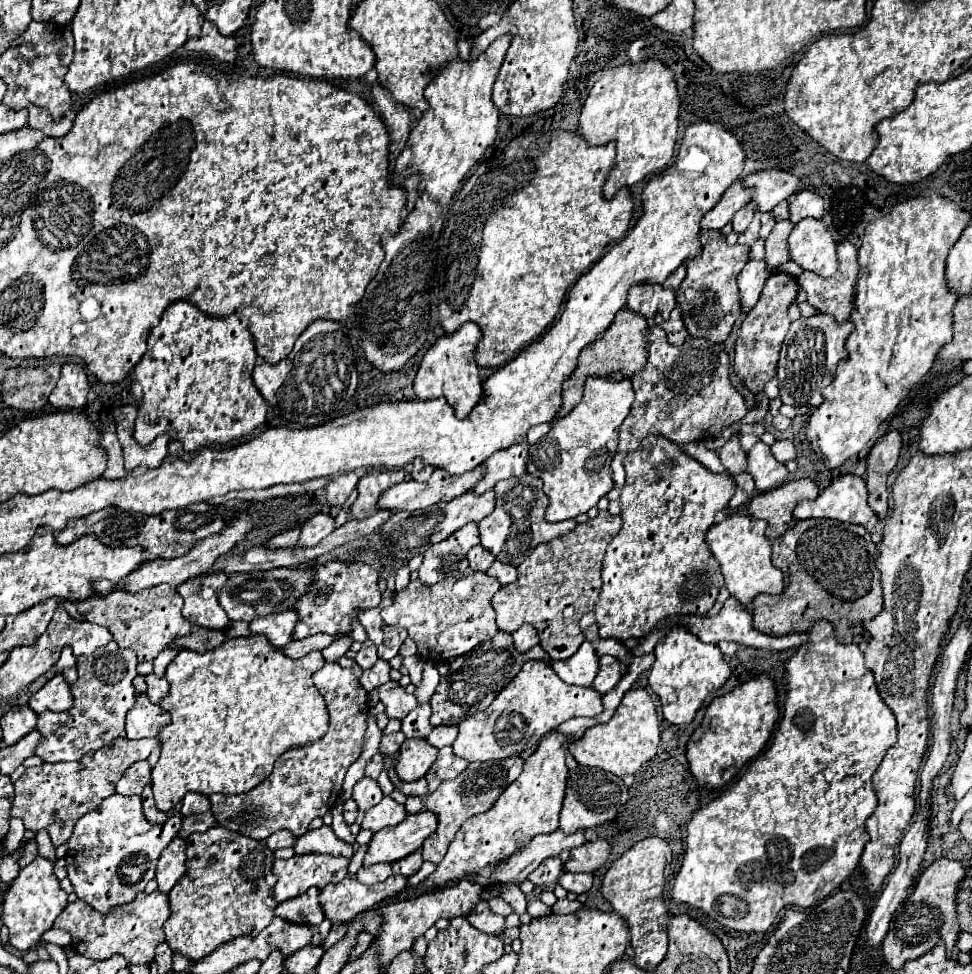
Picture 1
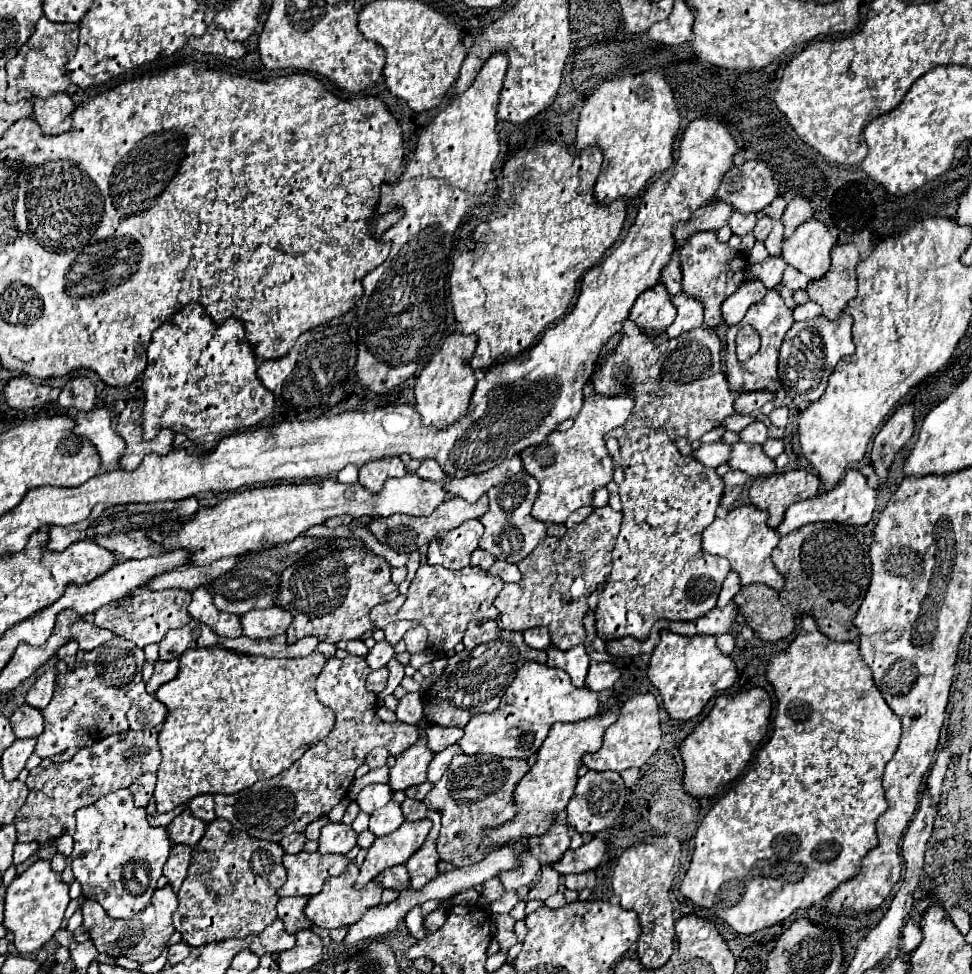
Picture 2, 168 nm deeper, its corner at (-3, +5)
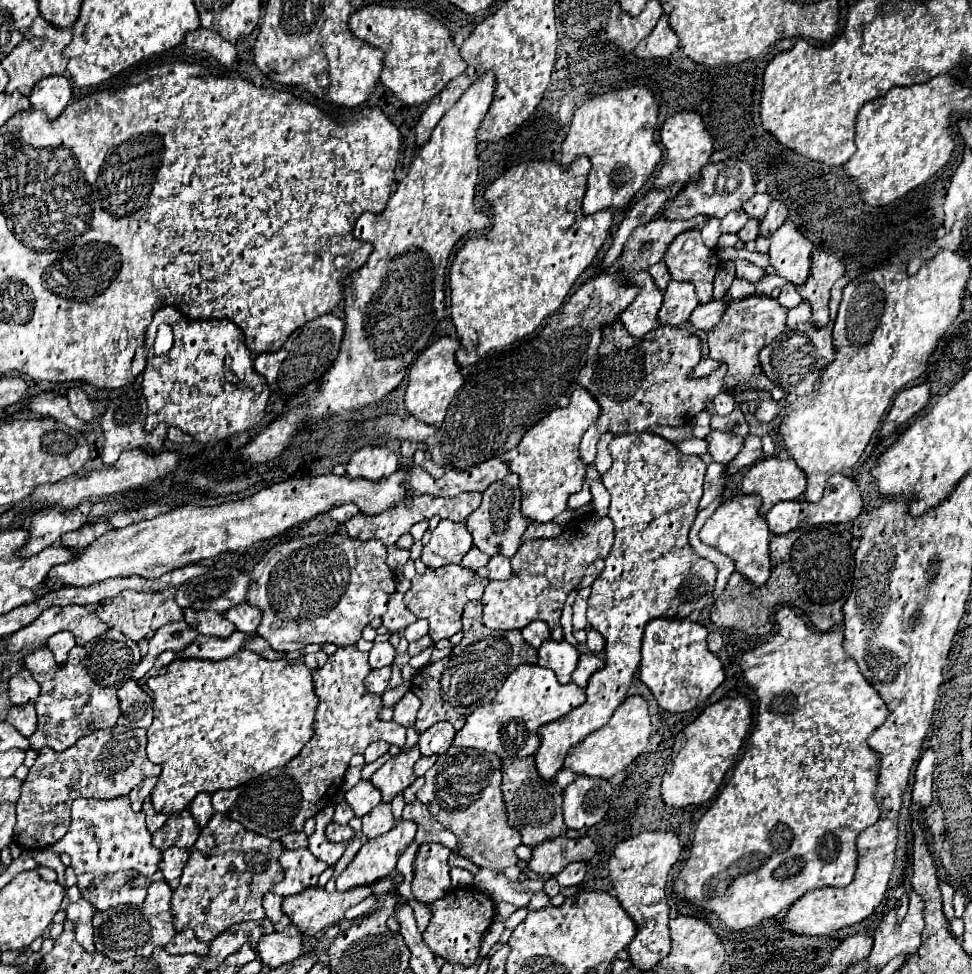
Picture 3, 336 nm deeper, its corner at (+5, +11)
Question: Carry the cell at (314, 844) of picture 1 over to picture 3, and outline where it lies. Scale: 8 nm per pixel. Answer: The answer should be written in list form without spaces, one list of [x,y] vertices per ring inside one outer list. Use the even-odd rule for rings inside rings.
[[[332,821],[326,827],[326,837],[328,837],[328,841],[334,841],[334,843],[338,843],[338,841],[350,841],[352,835],[354,835],[354,831],[350,829],[350,825],[340,825],[340,823]]]

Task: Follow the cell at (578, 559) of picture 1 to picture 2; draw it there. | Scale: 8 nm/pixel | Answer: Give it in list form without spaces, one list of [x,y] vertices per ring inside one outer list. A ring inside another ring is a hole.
[[[600,507],[594,509],[588,519],[584,519],[580,525],[570,527],[564,537],[546,537],[542,539],[536,549],[518,563],[518,569],[522,573],[522,579],[518,583],[504,583],[502,591],[494,599],[494,605],[498,609],[496,623],[500,629],[506,631],[526,631],[532,627],[548,627],[552,645],[568,651],[580,643],[586,641],[586,631],[582,625],[582,617],[588,611],[588,597],[606,583],[610,571],[612,571],[612,549],[616,545],[616,535],[620,533],[622,515],[614,511],[612,507]]]

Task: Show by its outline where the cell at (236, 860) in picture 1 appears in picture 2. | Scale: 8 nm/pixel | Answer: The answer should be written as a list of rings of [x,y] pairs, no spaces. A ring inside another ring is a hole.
[[[214,819],[200,843],[194,847],[188,877],[184,879],[178,893],[178,909],[172,915],[174,929],[182,935],[182,941],[192,947],[202,947],[214,941],[226,941],[234,937],[246,937],[264,931],[278,915],[278,889],[286,881],[286,869],[282,865],[284,849],[278,843],[250,837],[246,831],[236,831],[228,821]]]

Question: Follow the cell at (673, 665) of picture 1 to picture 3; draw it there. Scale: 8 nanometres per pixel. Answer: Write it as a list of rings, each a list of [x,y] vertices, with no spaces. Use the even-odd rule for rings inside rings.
[[[652,619],[644,629],[644,653],[640,661],[640,679],[654,693],[658,705],[670,713],[694,709],[706,701],[724,681],[720,659],[706,645],[706,627],[688,619]]]

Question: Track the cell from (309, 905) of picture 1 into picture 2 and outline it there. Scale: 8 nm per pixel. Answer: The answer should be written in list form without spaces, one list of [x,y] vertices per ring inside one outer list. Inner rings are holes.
[[[284,897],[278,901],[278,917],[284,921],[284,927],[288,933],[296,933],[300,929],[310,929],[312,923],[304,915],[304,907],[308,903],[308,897]]]

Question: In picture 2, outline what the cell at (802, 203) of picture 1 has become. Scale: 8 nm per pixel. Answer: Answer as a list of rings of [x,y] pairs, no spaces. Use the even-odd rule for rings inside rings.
[[[794,197],[794,199],[788,203],[788,207],[786,207],[784,215],[782,215],[784,237],[790,237],[790,235],[796,231],[798,225],[802,225],[804,221],[808,221],[808,219],[812,217],[812,213],[814,213],[814,209],[812,209],[810,201],[806,201],[806,199],[802,199],[802,197]]]

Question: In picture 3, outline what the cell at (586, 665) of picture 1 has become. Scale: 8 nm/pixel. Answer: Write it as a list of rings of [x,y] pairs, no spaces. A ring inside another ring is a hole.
[[[548,639],[538,649],[538,665],[554,669],[556,679],[568,683],[578,665],[578,651],[568,641]]]

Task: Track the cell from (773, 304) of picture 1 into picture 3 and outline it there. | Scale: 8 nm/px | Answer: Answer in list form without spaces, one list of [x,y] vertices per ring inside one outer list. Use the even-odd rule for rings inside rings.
[[[750,295],[746,299],[732,301],[722,317],[722,321],[708,331],[708,347],[710,347],[710,357],[720,359],[726,363],[728,371],[724,377],[726,391],[730,393],[740,393],[748,389],[764,389],[772,391],[774,383],[764,375],[760,367],[760,351],[770,345],[786,327],[786,307],[778,303],[774,297],[766,295]]]

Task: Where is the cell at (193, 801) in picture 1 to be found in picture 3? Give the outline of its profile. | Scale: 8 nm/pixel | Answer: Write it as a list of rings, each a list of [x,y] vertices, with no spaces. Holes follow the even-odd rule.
[[[200,793],[200,795],[196,795],[194,799],[192,799],[192,803],[190,803],[190,813],[192,813],[192,817],[194,817],[194,821],[200,825],[200,827],[204,827],[206,823],[208,823],[208,819],[212,817],[212,805],[210,805],[210,793]]]

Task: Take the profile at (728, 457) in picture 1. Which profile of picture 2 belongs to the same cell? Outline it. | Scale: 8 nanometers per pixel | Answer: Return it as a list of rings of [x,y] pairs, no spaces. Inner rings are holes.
[[[716,441],[716,443],[708,443],[708,445],[698,445],[694,449],[694,459],[698,459],[700,463],[708,465],[708,467],[718,467],[722,463],[728,461],[730,457],[730,445],[722,443],[722,441]]]

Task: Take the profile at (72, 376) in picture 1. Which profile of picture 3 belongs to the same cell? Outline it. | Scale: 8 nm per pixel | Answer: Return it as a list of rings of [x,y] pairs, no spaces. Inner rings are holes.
[[[72,387],[72,389],[68,389],[66,399],[70,401],[72,411],[74,411],[80,419],[84,419],[84,421],[92,421],[92,417],[94,417],[94,415],[92,415],[92,405],[90,405],[88,395],[84,393],[84,389],[80,389],[80,387]]]

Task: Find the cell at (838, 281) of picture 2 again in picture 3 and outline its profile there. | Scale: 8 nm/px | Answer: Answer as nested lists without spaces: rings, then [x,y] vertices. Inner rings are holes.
[[[818,251],[812,253],[812,269],[806,283],[798,285],[796,291],[802,295],[802,299],[812,303],[812,323],[816,327],[826,327],[830,321],[828,317],[828,299],[832,285],[844,277],[846,267],[844,261],[838,259],[834,253]]]

